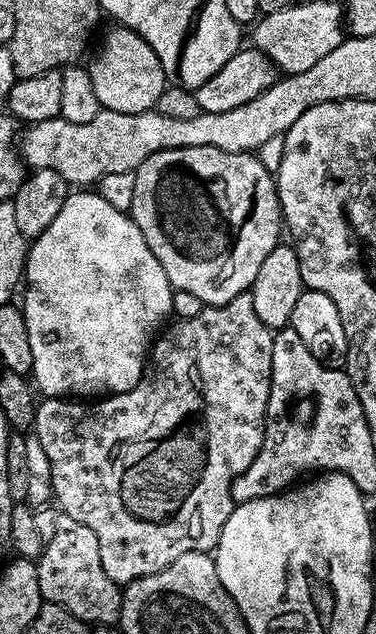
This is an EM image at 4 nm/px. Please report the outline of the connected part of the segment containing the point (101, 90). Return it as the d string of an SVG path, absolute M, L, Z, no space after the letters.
M114 26L105 41L89 74L102 108L120 114L150 112L167 86L167 79L159 57L147 46L146 41L125 26Z

